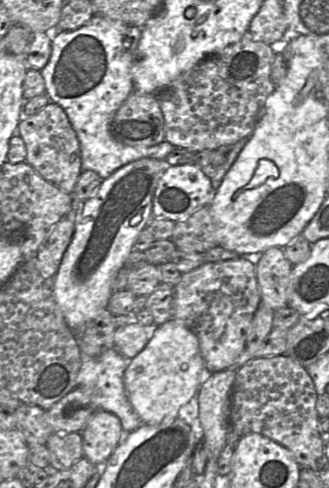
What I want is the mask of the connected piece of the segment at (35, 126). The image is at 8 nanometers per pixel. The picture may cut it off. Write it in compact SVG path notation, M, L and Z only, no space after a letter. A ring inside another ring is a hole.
M50 101L38 113L22 118L18 125L18 134L24 140L27 150L25 162L45 180L72 194L82 172L81 150L76 132L63 108Z

